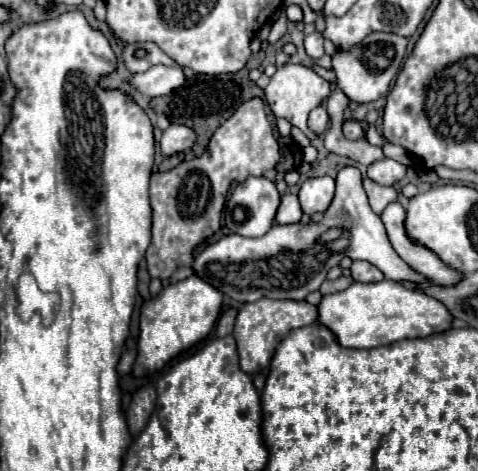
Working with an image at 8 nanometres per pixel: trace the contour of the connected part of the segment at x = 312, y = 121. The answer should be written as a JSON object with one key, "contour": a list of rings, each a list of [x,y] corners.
{"contour":[[[317,106],[311,114],[309,114],[309,128],[321,136],[327,128],[329,128],[329,114],[325,114],[323,106]]]}

